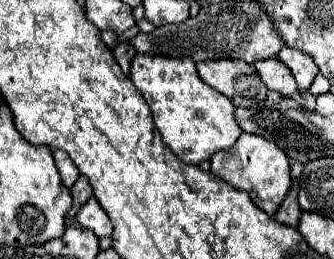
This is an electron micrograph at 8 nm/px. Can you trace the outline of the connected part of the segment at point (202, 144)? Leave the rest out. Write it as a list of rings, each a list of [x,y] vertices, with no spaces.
[[[136,53],[132,59],[130,79],[146,99],[162,141],[184,163],[200,165],[202,161],[210,161],[216,151],[232,147],[242,133],[234,121],[232,101],[200,81],[192,59]]]

